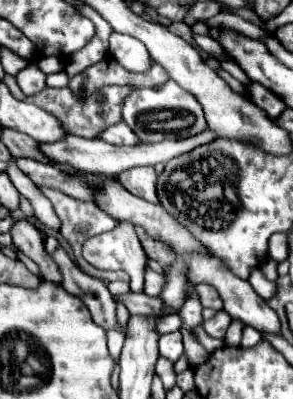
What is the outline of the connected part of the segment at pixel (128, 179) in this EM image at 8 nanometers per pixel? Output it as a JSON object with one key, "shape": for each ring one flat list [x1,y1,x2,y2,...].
{"shape":[[132,167,126,169,124,173,118,175,120,183,136,197,142,197,150,203,160,203,158,195,156,195,156,171,154,167]]}

